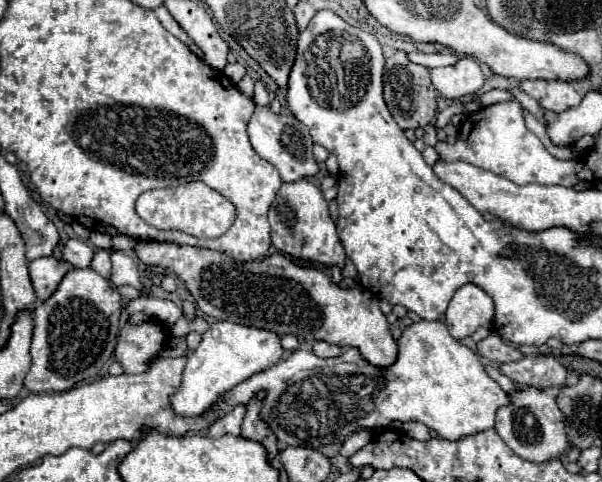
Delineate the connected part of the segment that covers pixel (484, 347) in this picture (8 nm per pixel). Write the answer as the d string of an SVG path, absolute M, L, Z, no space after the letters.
M492 332L488 338L484 338L482 342L478 342L478 352L480 352L482 358L492 360L492 362L498 362L498 364L516 362L516 360L524 358L524 354L522 354L518 348L506 344L506 342L504 342L498 334L494 334L494 332Z

